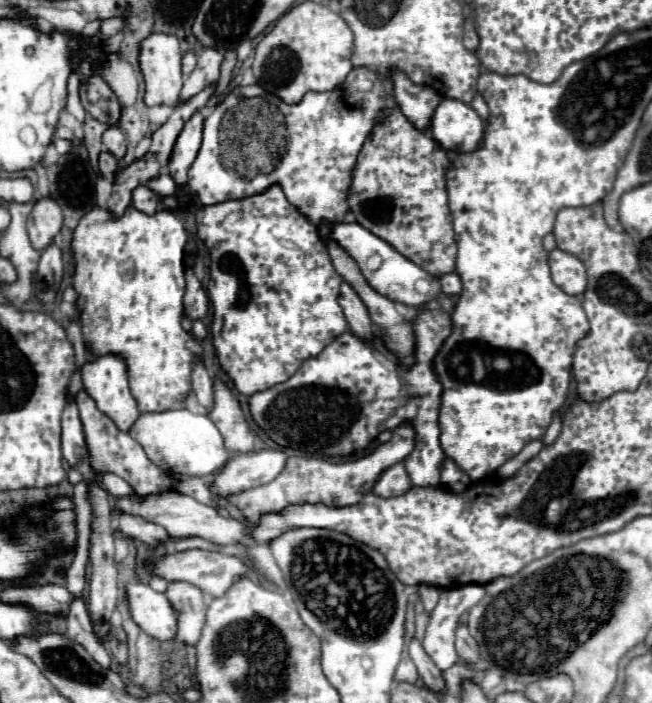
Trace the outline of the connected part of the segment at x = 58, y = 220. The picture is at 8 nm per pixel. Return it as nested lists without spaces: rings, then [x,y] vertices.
[[[51,197],[39,199],[33,205],[33,211],[27,221],[31,245],[39,251],[45,249],[53,241],[53,237],[59,233],[61,225],[63,225],[63,213],[61,213],[61,207],[57,205],[57,201]]]

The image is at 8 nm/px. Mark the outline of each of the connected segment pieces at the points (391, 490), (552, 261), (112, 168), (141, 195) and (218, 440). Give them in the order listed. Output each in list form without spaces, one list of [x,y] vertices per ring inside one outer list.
[[[397,463],[393,467],[389,467],[387,471],[383,471],[383,475],[379,477],[379,481],[375,483],[373,493],[379,497],[399,497],[405,495],[411,489],[411,479],[407,475],[407,469],[403,463]]]
[[[555,249],[553,253],[549,253],[549,265],[551,265],[551,277],[557,287],[561,287],[569,295],[585,293],[587,273],[585,265],[577,257],[561,249]]]
[[[101,151],[99,153],[99,171],[103,177],[107,177],[109,181],[115,179],[115,171],[117,171],[117,159],[109,153],[109,151]]]
[[[139,185],[137,189],[133,189],[133,207],[141,213],[155,213],[157,211],[157,201],[159,201],[159,195],[153,193],[149,187],[145,185]]]
[[[189,409],[141,413],[131,425],[129,435],[143,445],[151,463],[171,475],[211,475],[229,461],[229,453],[223,447],[223,437],[211,419],[207,415],[191,413]]]

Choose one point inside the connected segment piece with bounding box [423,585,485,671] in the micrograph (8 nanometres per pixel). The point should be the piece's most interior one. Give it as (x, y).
(438, 643)

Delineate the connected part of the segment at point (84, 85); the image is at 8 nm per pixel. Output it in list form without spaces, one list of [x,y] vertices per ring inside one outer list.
[[[97,75],[87,77],[79,83],[79,97],[83,109],[97,121],[107,123],[107,125],[117,124],[121,105],[113,89]]]

